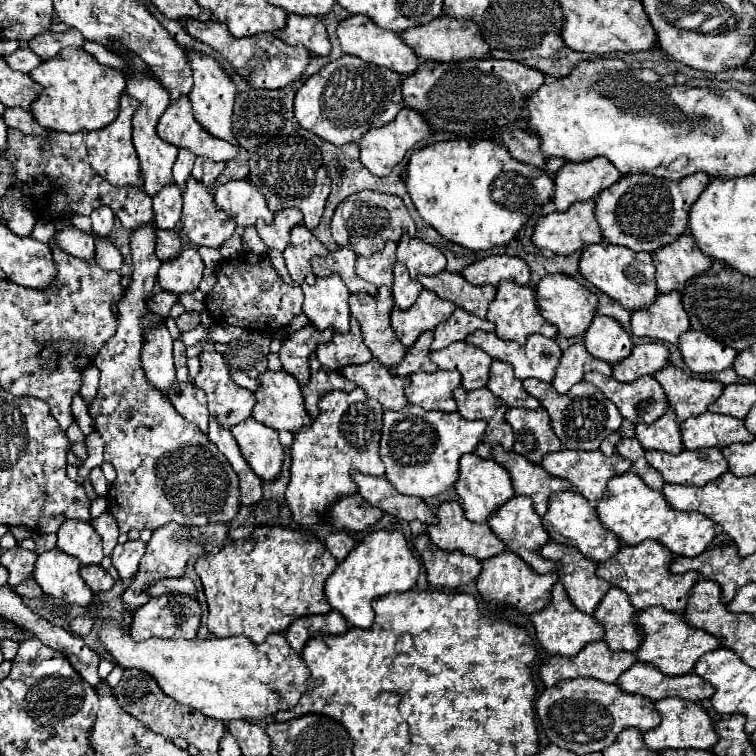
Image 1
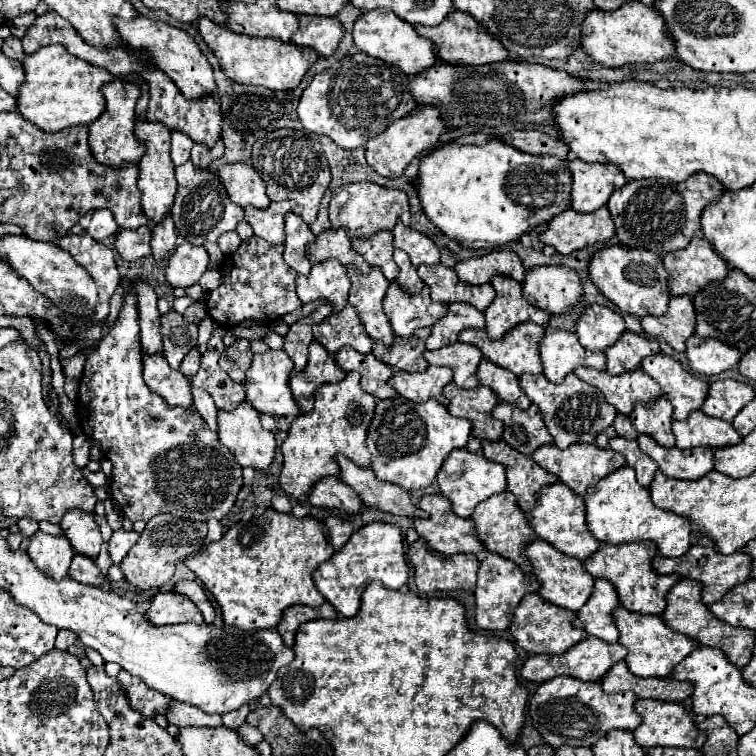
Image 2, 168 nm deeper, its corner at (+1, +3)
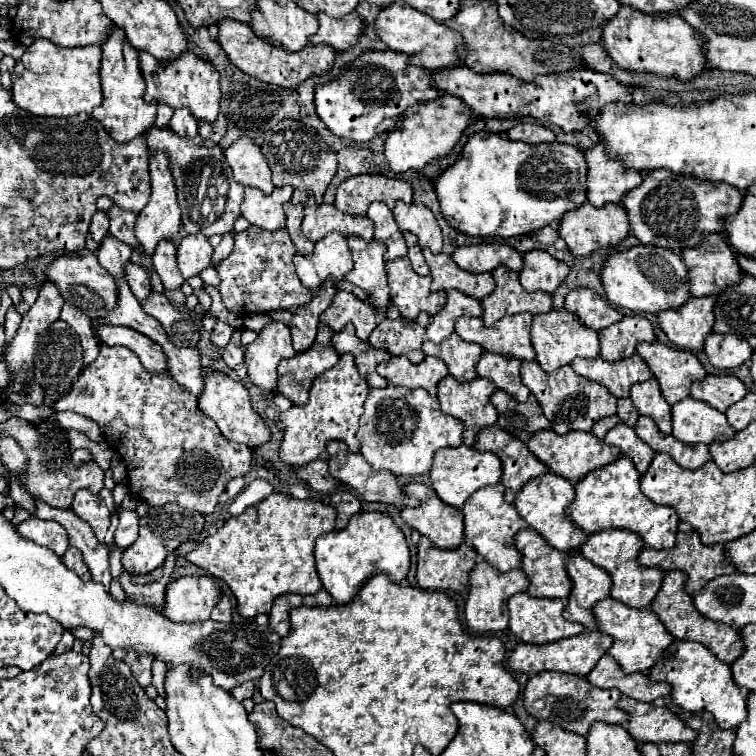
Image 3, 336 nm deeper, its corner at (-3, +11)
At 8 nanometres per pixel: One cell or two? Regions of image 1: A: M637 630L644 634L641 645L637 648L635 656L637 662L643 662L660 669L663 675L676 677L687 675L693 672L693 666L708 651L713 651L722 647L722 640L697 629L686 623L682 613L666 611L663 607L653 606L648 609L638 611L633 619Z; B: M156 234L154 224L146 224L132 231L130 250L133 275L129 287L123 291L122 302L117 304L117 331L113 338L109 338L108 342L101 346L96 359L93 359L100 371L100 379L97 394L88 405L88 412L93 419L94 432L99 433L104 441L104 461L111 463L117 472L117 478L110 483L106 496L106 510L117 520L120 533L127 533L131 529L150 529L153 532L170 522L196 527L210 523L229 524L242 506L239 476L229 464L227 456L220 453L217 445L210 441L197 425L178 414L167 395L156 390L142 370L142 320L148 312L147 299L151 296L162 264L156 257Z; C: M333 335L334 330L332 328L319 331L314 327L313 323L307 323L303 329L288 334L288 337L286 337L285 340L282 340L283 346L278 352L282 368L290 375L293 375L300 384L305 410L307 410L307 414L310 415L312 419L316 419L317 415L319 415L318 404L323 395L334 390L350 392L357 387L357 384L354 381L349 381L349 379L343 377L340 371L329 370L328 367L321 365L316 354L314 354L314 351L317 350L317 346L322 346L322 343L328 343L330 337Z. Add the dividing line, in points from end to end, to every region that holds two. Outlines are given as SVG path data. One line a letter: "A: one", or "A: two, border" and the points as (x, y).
A: one
B: one
C: two, border (313, 354), (308, 357), (309, 378), (301, 386)

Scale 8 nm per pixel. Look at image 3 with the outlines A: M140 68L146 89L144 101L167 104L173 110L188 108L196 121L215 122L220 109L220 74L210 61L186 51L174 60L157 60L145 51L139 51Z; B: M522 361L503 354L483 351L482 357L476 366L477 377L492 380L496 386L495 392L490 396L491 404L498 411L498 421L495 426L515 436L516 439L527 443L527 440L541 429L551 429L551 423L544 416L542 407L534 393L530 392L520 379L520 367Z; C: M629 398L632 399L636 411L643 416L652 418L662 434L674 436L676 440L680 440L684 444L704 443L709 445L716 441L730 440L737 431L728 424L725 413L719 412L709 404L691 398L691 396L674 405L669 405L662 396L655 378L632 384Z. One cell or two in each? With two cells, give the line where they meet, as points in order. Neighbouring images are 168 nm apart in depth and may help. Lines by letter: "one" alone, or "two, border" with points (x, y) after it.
A: one
B: two, border (497, 389), (503, 389), (519, 401), (526, 399), (530, 392)
C: two, border (671, 405), (671, 420), (671, 434)

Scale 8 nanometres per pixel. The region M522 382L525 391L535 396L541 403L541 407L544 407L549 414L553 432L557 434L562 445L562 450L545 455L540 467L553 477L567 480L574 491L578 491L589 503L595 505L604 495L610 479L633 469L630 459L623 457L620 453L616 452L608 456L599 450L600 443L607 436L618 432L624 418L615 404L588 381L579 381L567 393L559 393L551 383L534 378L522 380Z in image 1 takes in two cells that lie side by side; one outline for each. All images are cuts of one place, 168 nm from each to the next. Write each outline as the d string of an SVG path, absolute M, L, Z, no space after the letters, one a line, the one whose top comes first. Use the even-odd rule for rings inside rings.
M529 378L522 380L523 388L531 396L535 396L549 414L553 432L561 441L562 450L596 450L600 443L618 432L624 418L600 389L588 381L581 380L573 385L567 393L559 393L551 383Z
M599 449L596 450L559 450L549 453L541 460L540 467L553 477L560 477L572 485L574 491L583 495L589 503L596 504L604 495L607 483L613 477L627 473L633 469L630 459L616 452L613 455L604 455Z

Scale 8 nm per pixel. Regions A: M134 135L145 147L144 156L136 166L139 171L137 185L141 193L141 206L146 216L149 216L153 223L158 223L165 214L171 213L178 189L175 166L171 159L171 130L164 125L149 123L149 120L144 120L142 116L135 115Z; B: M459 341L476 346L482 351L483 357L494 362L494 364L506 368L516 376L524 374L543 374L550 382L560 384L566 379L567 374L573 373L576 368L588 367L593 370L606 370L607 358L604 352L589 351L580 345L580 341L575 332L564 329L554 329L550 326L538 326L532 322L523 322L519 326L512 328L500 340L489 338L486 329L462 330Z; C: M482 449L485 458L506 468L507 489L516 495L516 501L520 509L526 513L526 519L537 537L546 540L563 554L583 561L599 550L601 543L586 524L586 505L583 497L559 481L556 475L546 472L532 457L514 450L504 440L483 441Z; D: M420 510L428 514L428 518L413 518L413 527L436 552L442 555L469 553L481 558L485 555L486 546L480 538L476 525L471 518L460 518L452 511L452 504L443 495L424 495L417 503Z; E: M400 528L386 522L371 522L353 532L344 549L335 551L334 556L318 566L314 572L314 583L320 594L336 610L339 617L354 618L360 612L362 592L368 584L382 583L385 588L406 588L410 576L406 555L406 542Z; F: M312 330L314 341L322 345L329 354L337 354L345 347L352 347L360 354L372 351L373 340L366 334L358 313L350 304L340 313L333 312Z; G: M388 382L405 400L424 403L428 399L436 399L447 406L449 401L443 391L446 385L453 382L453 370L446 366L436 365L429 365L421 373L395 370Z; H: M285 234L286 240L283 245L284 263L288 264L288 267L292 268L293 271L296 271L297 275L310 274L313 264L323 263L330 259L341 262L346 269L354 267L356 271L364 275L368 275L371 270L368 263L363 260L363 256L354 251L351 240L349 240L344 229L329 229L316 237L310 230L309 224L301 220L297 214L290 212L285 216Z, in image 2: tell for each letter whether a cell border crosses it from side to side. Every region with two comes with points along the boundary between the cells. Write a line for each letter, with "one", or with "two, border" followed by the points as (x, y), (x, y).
A: one
B: two, border (545, 327), (544, 335), (539, 344), (539, 357), (543, 373)
C: two, border (558, 481), (546, 485), (537, 494), (535, 505), (526, 513)
D: one
E: one
F: one
G: one
H: two, border (317, 237), (305, 250), (305, 255), (312, 265)

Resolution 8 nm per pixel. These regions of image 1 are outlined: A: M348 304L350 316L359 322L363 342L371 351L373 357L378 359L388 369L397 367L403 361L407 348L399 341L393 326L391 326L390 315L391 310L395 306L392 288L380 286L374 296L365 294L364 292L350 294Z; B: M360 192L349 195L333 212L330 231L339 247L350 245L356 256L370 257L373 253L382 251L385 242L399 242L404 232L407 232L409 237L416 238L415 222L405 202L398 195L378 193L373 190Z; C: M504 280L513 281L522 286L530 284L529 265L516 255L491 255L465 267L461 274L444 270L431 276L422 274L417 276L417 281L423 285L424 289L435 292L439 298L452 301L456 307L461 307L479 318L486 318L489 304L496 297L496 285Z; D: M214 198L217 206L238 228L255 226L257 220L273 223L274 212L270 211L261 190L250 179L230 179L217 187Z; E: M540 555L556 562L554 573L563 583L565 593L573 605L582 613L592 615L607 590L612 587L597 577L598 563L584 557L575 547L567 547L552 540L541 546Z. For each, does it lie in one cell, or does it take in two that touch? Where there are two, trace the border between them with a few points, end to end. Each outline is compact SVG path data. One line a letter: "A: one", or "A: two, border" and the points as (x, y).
A: one
B: one
C: two, border (462, 274), (472, 284), (488, 283), (495, 286)
D: one
E: one

